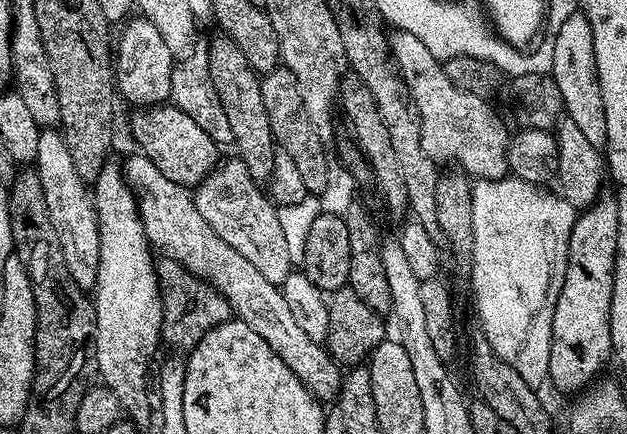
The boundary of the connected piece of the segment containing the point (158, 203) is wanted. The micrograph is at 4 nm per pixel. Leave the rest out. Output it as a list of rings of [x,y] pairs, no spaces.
[[[133,152],[128,158],[128,163],[126,161],[123,163],[122,169],[124,177],[128,179],[128,185],[132,188],[132,193],[136,195],[136,206],[140,209],[140,223],[144,226],[149,247],[157,251],[160,249],[159,253],[163,257],[173,258],[191,274],[198,276],[203,282],[210,283],[228,301],[233,315],[250,328],[254,328],[254,332],[258,332],[258,336],[262,336],[262,340],[266,340],[266,344],[274,348],[282,364],[286,364],[286,368],[290,368],[294,376],[302,380],[304,387],[314,397],[318,400],[335,399],[339,395],[342,383],[341,367],[321,343],[310,340],[310,336],[306,336],[306,331],[294,321],[294,316],[286,304],[283,289],[270,284],[270,280],[266,280],[266,276],[258,273],[254,264],[250,264],[250,260],[242,256],[242,252],[234,252],[234,248],[230,248],[230,244],[226,244],[226,240],[222,240],[222,236],[218,236],[218,232],[214,232],[214,228],[210,228],[210,224],[202,220],[202,215],[198,213],[196,207],[195,197],[185,187],[174,184],[174,180],[168,179],[167,176],[162,176],[162,172],[158,172],[158,168],[154,168],[154,164],[150,164],[150,160],[144,154]]]

